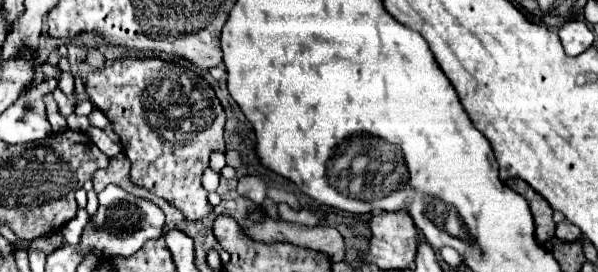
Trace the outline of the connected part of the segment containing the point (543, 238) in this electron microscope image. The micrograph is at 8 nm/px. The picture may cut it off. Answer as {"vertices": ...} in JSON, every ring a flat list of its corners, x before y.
{"vertices":[[521,178,507,180,507,186,513,188,517,194,521,194,527,200,527,204,535,216,537,240,541,244,549,242,555,236,555,222,553,222,553,208,547,204,547,200,539,192,535,192,531,186,527,186,527,182,523,182]]}

